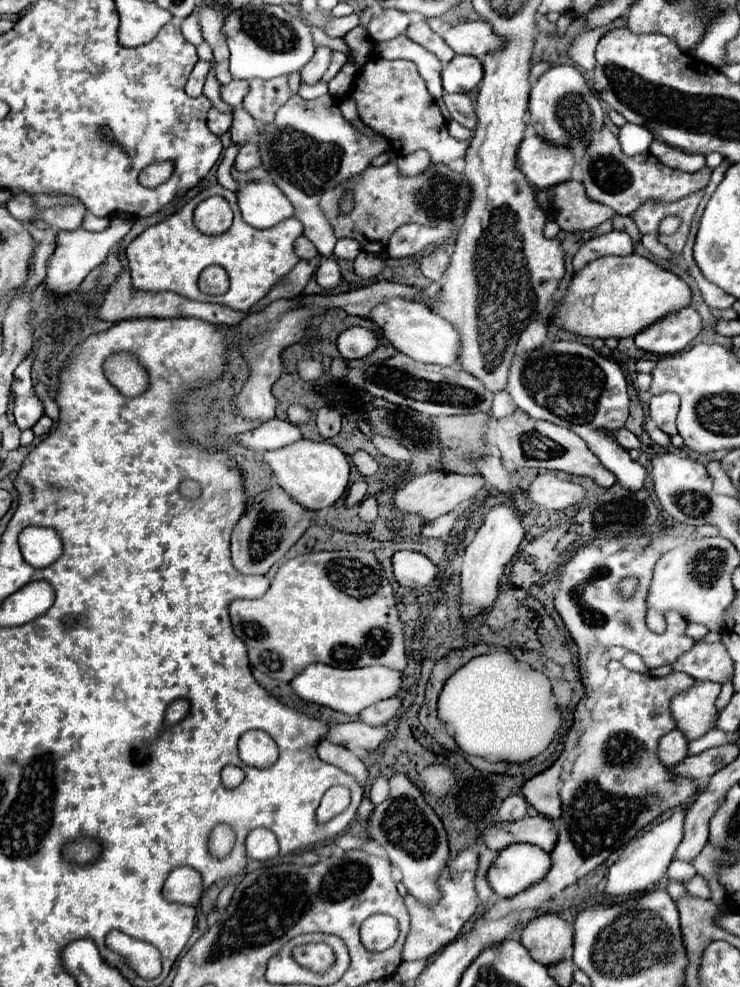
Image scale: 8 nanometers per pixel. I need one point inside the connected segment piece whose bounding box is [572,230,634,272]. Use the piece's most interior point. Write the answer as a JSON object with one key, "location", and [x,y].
{"location":[618,243]}

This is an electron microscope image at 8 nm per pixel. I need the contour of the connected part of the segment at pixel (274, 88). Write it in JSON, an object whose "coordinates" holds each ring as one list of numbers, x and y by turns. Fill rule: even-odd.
{"coordinates":[[278,76,272,80,250,80,248,94,244,96,244,108,260,122,268,124,274,120,276,110,292,96,288,86,288,76]]}

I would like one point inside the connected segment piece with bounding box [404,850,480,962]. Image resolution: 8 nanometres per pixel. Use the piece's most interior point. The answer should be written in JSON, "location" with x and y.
{"location":[431,929]}

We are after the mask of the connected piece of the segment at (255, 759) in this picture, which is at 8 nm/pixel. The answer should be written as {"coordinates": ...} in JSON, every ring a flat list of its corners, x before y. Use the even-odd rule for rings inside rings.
{"coordinates":[[262,730,246,732,238,742,238,752,246,764,256,768,272,766,278,760,278,748,274,740]]}

